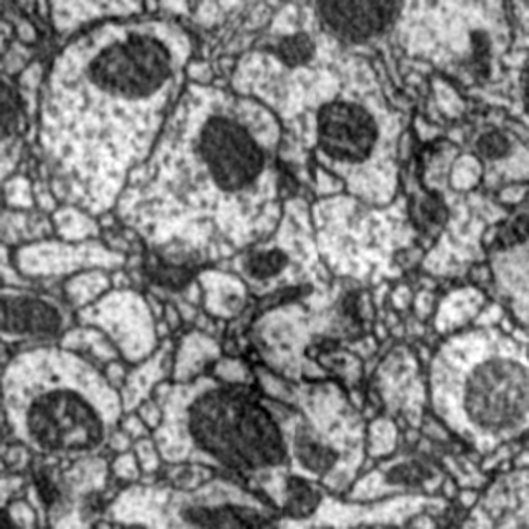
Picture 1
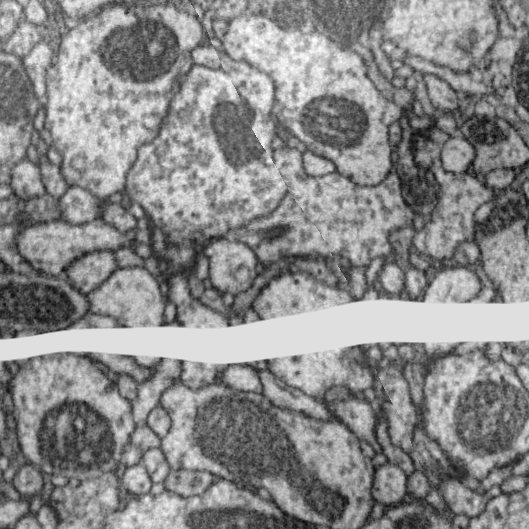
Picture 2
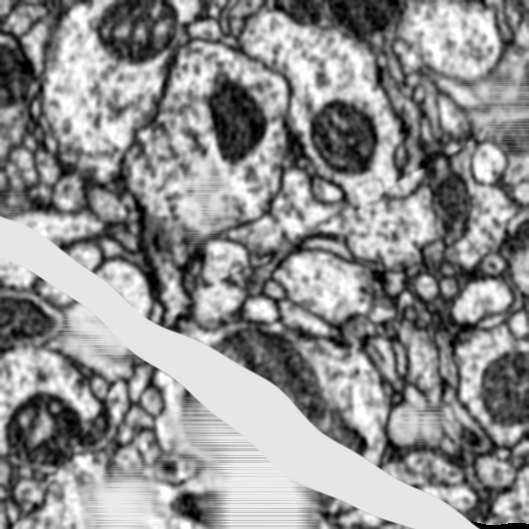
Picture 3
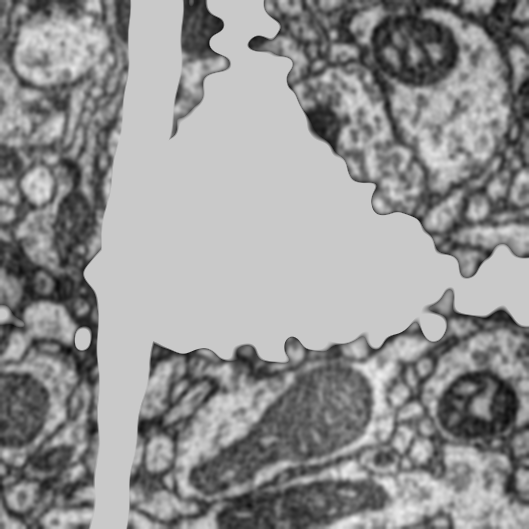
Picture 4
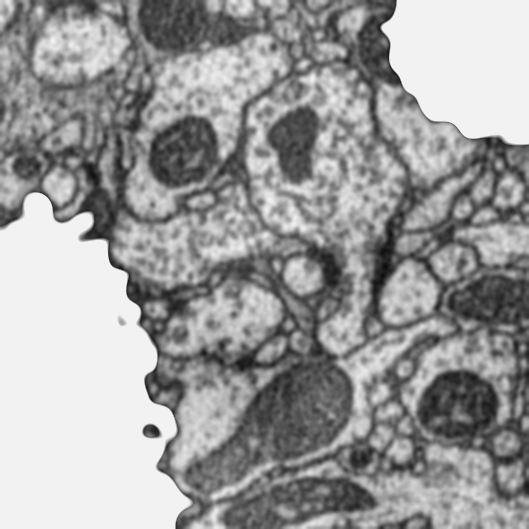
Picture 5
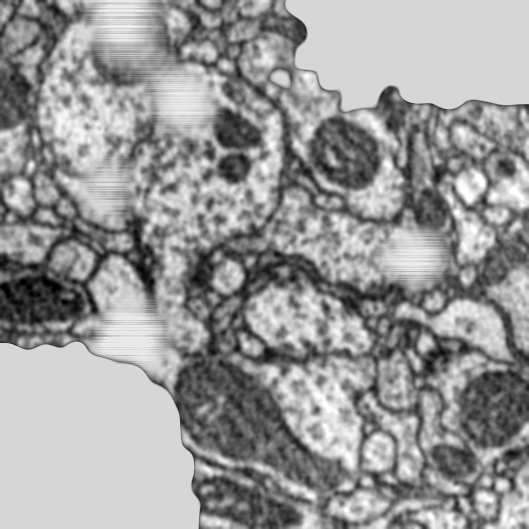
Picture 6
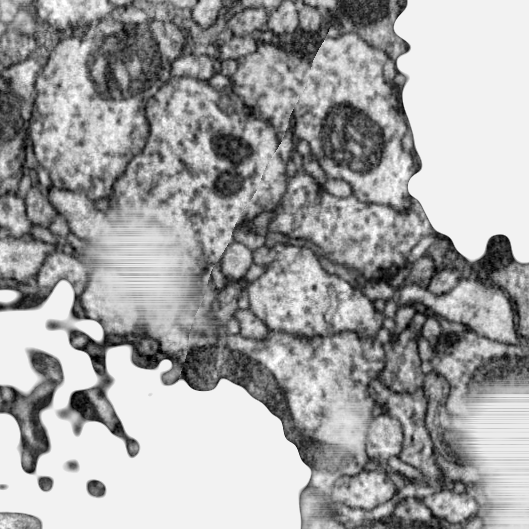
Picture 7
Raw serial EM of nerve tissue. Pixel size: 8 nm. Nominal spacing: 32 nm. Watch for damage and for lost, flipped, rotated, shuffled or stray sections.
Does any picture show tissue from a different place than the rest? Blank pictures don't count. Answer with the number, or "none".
none

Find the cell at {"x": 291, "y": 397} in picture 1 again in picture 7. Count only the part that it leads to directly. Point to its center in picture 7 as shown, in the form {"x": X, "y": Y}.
{"x": 251, "y": 326}

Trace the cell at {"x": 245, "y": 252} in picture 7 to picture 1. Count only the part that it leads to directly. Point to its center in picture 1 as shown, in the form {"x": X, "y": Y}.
{"x": 224, "y": 295}

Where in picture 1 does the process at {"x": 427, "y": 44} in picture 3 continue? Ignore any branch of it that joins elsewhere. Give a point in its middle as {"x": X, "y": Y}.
{"x": 465, "y": 32}

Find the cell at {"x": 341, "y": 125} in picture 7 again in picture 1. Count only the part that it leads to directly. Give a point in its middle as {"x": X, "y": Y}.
{"x": 335, "y": 106}

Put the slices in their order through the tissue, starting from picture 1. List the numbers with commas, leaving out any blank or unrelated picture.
1, 2, 3, 4, 5, 6, 7

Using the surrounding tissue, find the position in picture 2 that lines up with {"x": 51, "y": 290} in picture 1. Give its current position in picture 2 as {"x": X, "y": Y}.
{"x": 60, "y": 276}

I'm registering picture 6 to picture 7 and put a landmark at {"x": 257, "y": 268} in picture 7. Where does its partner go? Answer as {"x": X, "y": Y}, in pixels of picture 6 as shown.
{"x": 251, "y": 284}

